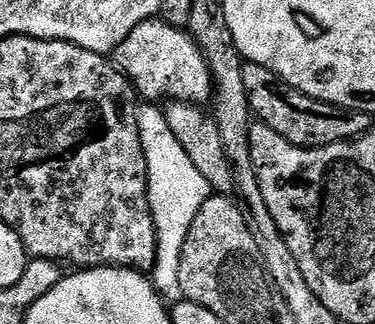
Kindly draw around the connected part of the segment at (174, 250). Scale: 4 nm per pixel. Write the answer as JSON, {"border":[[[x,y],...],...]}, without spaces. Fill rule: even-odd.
{"border":[[[161,106],[138,107],[138,136],[146,158],[146,192],[150,198],[150,212],[156,225],[158,242],[152,268],[152,282],[163,300],[173,305],[183,302],[180,289],[180,257],[184,241],[188,237],[188,229],[192,229],[192,221],[196,221],[200,205],[204,205],[204,201],[210,198],[212,192],[208,181],[204,181],[200,174],[200,169],[192,165],[191,158],[169,129],[165,110]]]}

